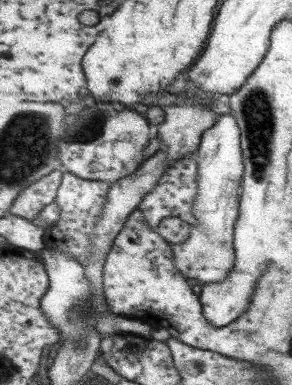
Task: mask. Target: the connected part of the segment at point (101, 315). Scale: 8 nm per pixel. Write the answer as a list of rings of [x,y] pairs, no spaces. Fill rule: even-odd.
[[[46,248],[42,253],[43,261],[47,264],[49,274],[51,275],[51,289],[44,296],[43,310],[47,312],[52,323],[60,328],[62,332],[62,341],[78,340],[78,342],[88,342],[90,337],[100,333],[113,335],[115,331],[120,333],[135,334],[138,336],[149,337],[153,331],[152,326],[145,323],[143,319],[136,317],[125,317],[112,311],[108,301],[103,293],[100,293],[102,299],[102,309],[94,309],[96,295],[92,281],[88,279],[85,265],[74,256],[56,248]]]

